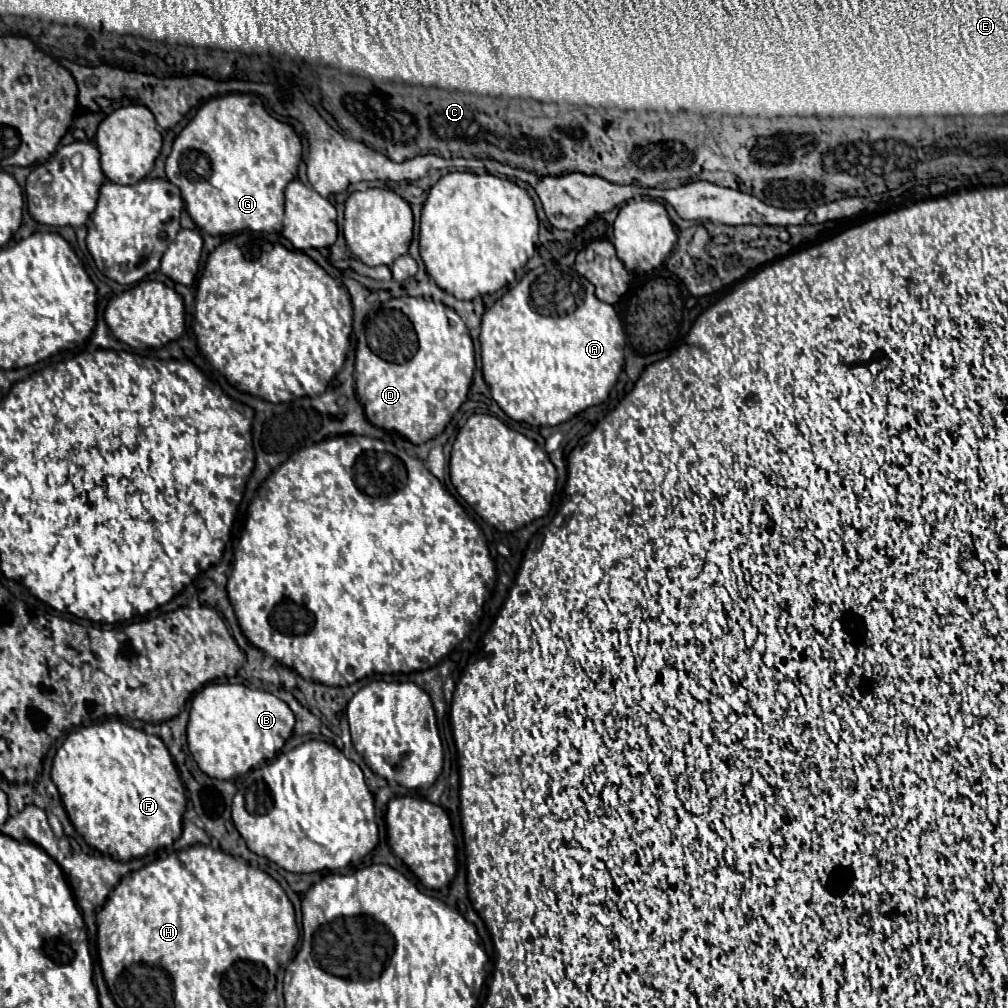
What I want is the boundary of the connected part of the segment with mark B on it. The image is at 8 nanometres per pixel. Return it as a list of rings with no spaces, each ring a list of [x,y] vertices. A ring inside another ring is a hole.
[[[208,684],[194,698],[188,722],[188,748],[204,774],[210,778],[230,780],[248,770],[258,768],[262,762],[276,758],[284,742],[292,736],[294,714],[286,702],[264,690],[250,690],[244,684]]]

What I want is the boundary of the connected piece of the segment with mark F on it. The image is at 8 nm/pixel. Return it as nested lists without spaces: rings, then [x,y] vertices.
[[[117,719],[78,728],[56,752],[52,780],[78,834],[114,860],[140,858],[181,836],[186,788],[158,736],[148,736]]]

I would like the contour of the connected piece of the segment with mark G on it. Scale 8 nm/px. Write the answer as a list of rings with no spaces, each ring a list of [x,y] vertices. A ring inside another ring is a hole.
[[[226,94],[202,104],[190,124],[178,134],[166,158],[166,176],[180,188],[186,210],[196,226],[212,236],[246,228],[280,232],[284,226],[284,190],[296,178],[300,160],[300,136],[290,124],[272,118],[260,96]],[[194,150],[208,156],[210,170],[182,168],[182,156]]]

